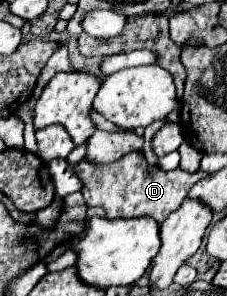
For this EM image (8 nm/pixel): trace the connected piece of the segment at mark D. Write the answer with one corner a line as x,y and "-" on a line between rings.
132,151
112,165
92,165
88,161
80,161
76,165
76,175
82,179
84,189
82,195
90,207
100,205
106,211
108,219
120,219
120,217
152,217
158,223
162,223
172,211
176,211
190,187
200,181
202,177
210,175
206,171
188,173
184,169
174,171
162,171
156,165
148,165
142,151

